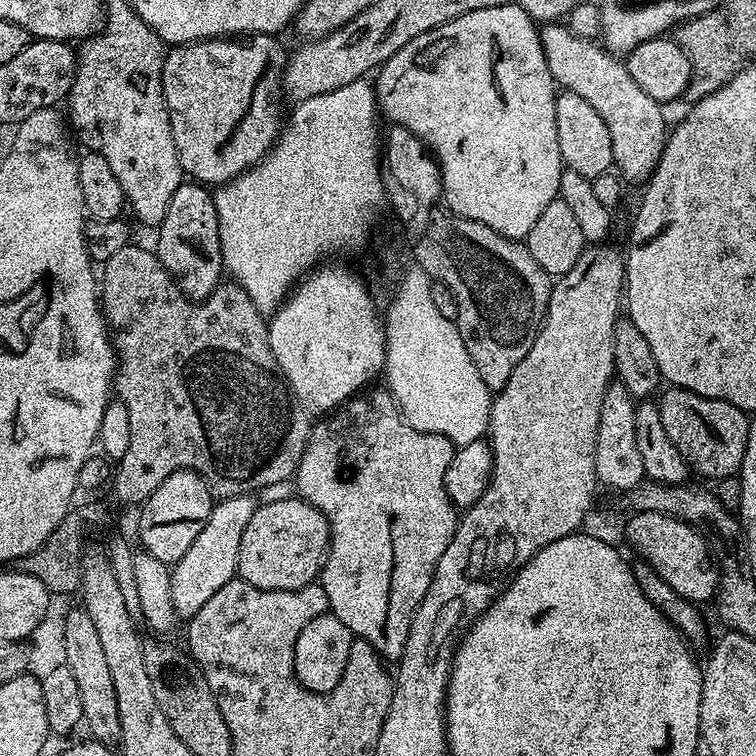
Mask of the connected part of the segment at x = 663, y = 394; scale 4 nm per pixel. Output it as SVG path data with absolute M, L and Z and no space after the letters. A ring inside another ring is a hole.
M675 386L665 387L659 393L658 407L667 437L674 442L695 475L697 472L717 482L739 473L740 463L746 454L749 413L743 412L738 406L730 406L730 402L699 396Z

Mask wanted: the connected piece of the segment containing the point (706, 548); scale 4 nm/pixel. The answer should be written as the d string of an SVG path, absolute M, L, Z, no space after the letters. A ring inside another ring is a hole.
M638 512L630 518L626 522L626 543L640 555L637 557L651 566L662 582L674 586L682 598L697 606L704 606L707 600L709 603L720 586L720 570L704 533L661 512Z

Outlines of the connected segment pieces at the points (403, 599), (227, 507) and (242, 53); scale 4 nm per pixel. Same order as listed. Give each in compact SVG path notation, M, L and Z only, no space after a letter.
M372 386L363 392L357 392L345 404L341 404L335 412L327 413L313 423L312 432L308 435L308 448L302 454L300 464L296 468L294 488L299 499L313 504L324 515L328 523L330 537L328 557L324 559L324 567L320 570L318 582L326 590L330 612L352 631L355 639L364 640L370 646L374 646L374 650L385 661L399 662L402 658L402 650L406 646L406 634L410 634L410 622L422 598L426 598L426 590L438 566L438 558L446 554L446 546L450 546L450 538L454 538L456 533L458 509L446 494L446 466L450 466L456 448L450 442L450 438L442 434L420 432L417 428L410 427L400 412L400 407L396 405L396 399L392 397L387 387L376 387Z
M255 495L230 496L213 503L212 513L198 538L194 538L194 546L182 554L182 558L171 569L172 585L170 594L172 595L172 605L177 617L190 618L222 590L230 581L237 579L238 573L238 546L242 546L242 532L246 530L246 524L254 514L258 506Z
M248 34L243 38L194 40L191 44L177 44L165 51L164 65L162 66L162 90L164 91L164 101L168 107L170 130L174 134L174 146L180 155L180 164L193 181L205 186L226 184L234 177L242 175L247 168L253 168L275 144L276 137L282 131L282 116L280 120L280 108L276 105L276 99L282 96L282 77L286 63L286 51L284 52L283 46L276 40L279 39L272 34Z

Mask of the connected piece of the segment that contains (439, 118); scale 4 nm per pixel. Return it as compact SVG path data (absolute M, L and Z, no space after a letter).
M511 2L506 6L490 6L467 12L442 26L426 30L426 34L418 34L418 38L406 42L406 46L402 46L402 50L398 50L385 64L380 65L378 75L380 77L374 80L374 87L376 102L383 119L385 116L388 122L401 124L428 145L429 153L440 165L442 200L448 211L455 212L456 215L473 220L473 222L482 222L486 226L490 226L490 230L511 240L523 241L527 238L530 230L534 230L534 222L538 222L542 210L546 210L546 206L550 206L550 202L558 199L560 174L565 169L562 154L558 150L558 126L556 125L558 85L552 79L548 69L537 21L528 16L526 10L514 6Z

